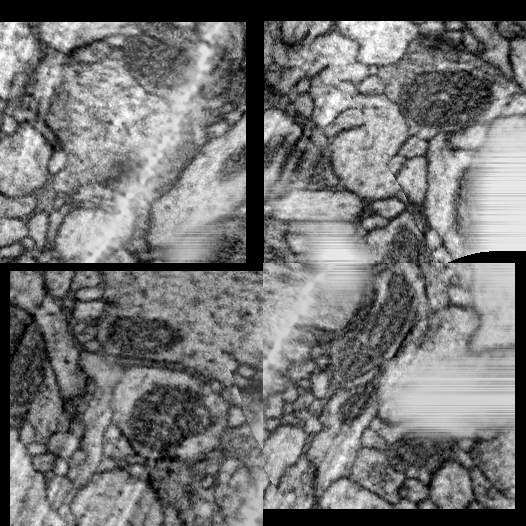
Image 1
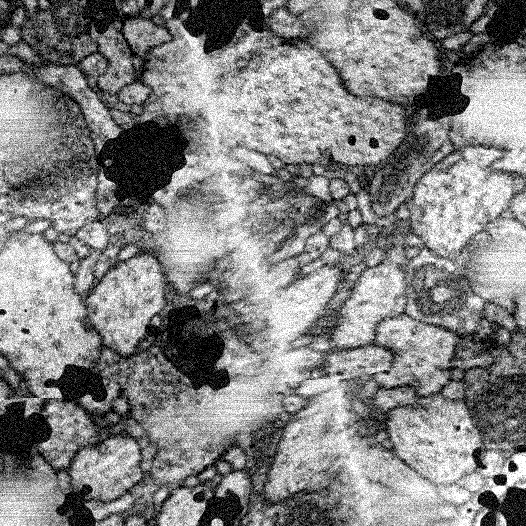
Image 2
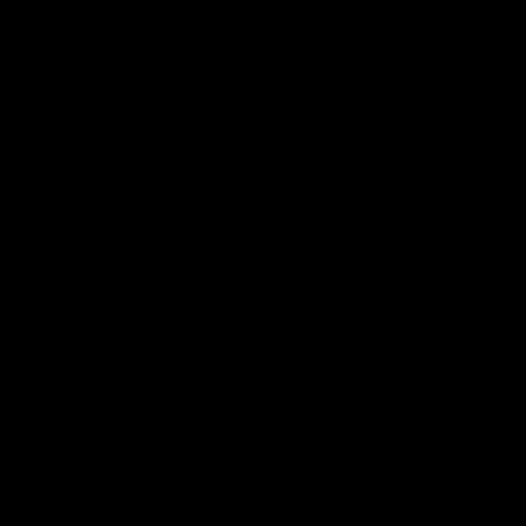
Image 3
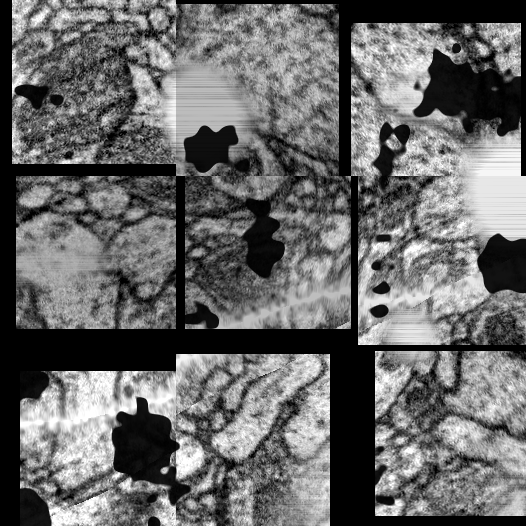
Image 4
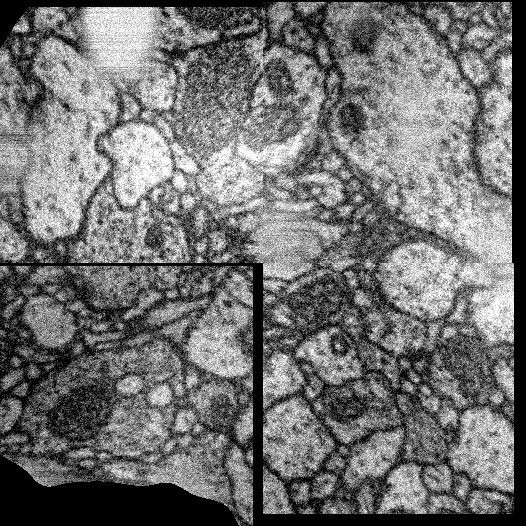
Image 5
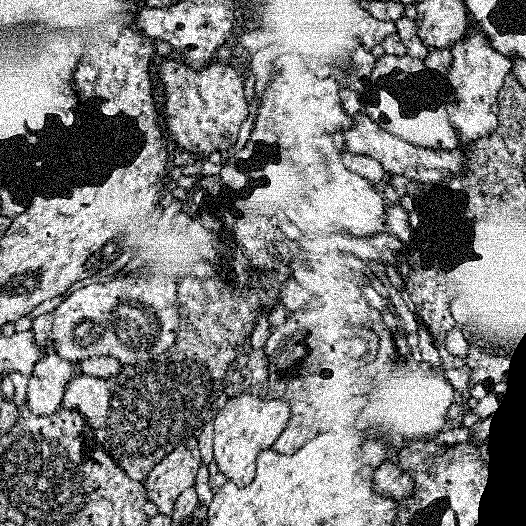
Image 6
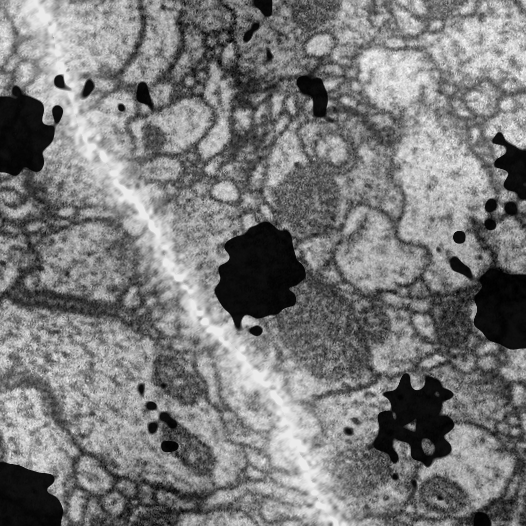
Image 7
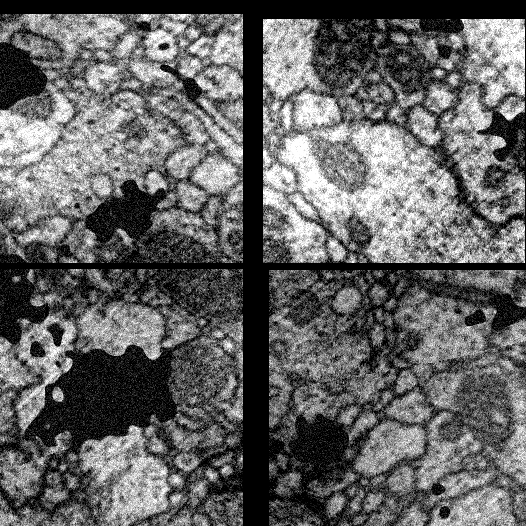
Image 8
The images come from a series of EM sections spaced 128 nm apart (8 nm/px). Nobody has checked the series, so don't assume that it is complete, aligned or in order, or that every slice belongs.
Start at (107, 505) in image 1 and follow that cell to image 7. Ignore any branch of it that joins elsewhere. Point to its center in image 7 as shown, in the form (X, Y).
(370, 256)

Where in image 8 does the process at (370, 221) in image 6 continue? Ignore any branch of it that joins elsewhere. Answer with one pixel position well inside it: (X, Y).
(388, 444)

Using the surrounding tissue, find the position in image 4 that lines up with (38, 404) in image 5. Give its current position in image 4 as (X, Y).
(236, 525)

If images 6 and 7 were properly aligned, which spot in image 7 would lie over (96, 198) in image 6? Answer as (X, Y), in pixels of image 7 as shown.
(119, 400)

